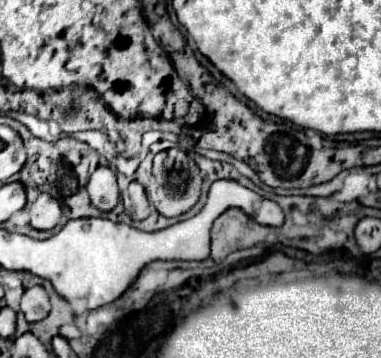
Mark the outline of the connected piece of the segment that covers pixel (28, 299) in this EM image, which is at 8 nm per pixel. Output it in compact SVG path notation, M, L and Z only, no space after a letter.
M40 285L26 289L22 295L22 301L20 301L20 311L24 313L26 321L30 321L30 323L46 319L50 313L50 299L48 299L46 289Z

